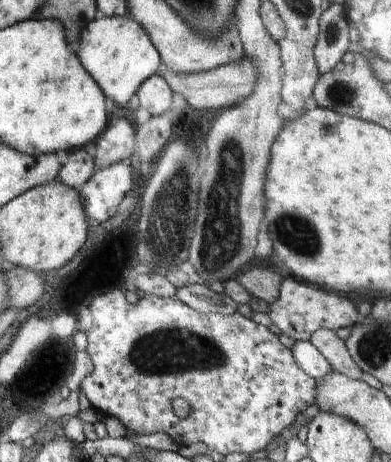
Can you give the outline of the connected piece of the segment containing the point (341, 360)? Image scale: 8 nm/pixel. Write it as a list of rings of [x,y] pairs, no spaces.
[[[318,329],[310,335],[309,342],[319,351],[320,354],[328,361],[333,372],[338,372],[348,378],[362,381],[362,372],[358,365],[354,363],[345,343],[339,339],[333,331],[328,329]]]

